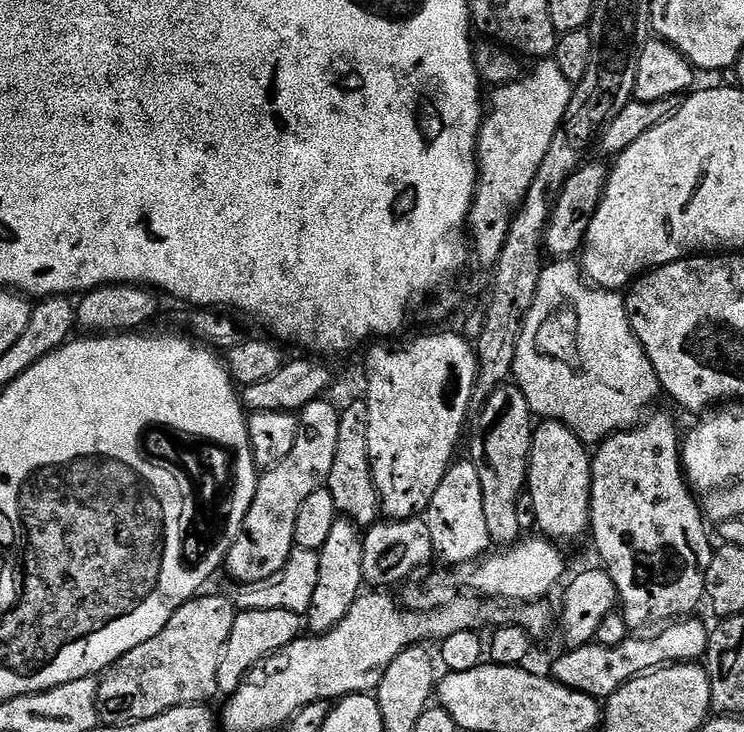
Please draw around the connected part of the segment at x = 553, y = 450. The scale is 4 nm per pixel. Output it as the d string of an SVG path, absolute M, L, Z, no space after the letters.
M544 420L532 433L532 449L528 459L528 487L526 492L534 498L537 522L535 527L553 542L576 540L590 528L592 511L590 494L592 493L592 462L589 449L572 431L558 420Z

